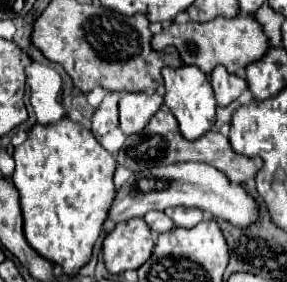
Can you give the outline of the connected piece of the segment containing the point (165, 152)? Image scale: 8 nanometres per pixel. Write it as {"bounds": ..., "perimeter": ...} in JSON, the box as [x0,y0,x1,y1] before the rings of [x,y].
{"bounds":[117,111,261,183],"perimeter":[[[157,111],[149,125],[145,127],[145,131],[141,135],[131,135],[127,137],[123,149],[117,155],[117,163],[127,167],[133,173],[139,173],[141,169],[147,167],[157,167],[157,165],[169,165],[169,163],[179,163],[179,161],[203,161],[213,165],[215,169],[219,169],[221,173],[225,173],[233,183],[245,183],[247,179],[255,177],[257,171],[261,169],[261,159],[259,157],[245,157],[239,155],[231,149],[229,139],[223,137],[219,131],[207,131],[203,137],[199,137],[197,141],[187,141],[183,139],[183,135],[179,133],[177,127],[177,119],[169,113],[169,111]]]}

